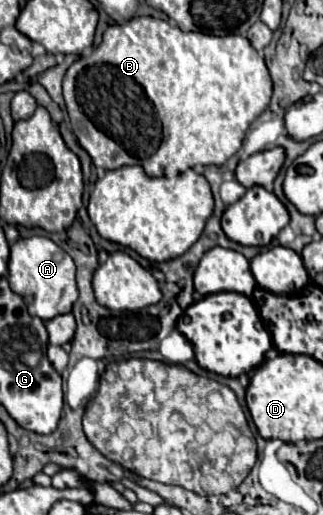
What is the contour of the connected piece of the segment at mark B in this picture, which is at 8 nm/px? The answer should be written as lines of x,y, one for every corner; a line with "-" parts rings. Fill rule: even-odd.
134,17
124,25
110,25
104,33
102,43
92,51
92,55
74,61
64,75
64,101
66,101
66,111
70,115
72,131
80,147
92,157
92,163
104,171
118,169
124,165
140,165
148,177
174,177
196,165
218,165
218,167
224,165
242,147
250,123
262,111
266,111
266,107
270,105
270,97
272,97
272,79
268,67
264,59
254,51
254,47
250,47
250,41
246,37
242,35
216,37
206,33
184,33
176,25
154,17

